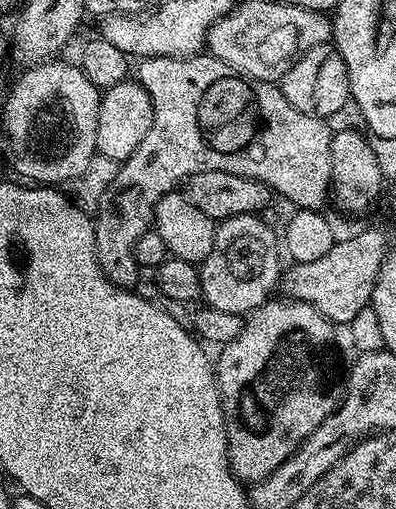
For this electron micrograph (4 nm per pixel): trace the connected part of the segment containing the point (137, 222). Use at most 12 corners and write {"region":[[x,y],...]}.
{"region":[[208,55],[140,58],[153,126],[93,221],[138,288],[153,208],[196,173],[331,197],[330,126]]}

